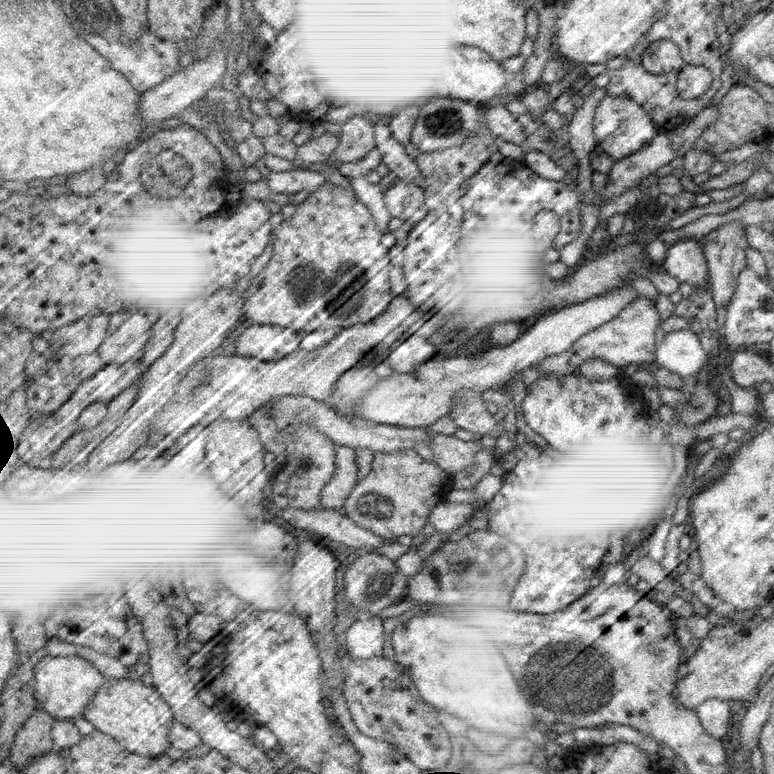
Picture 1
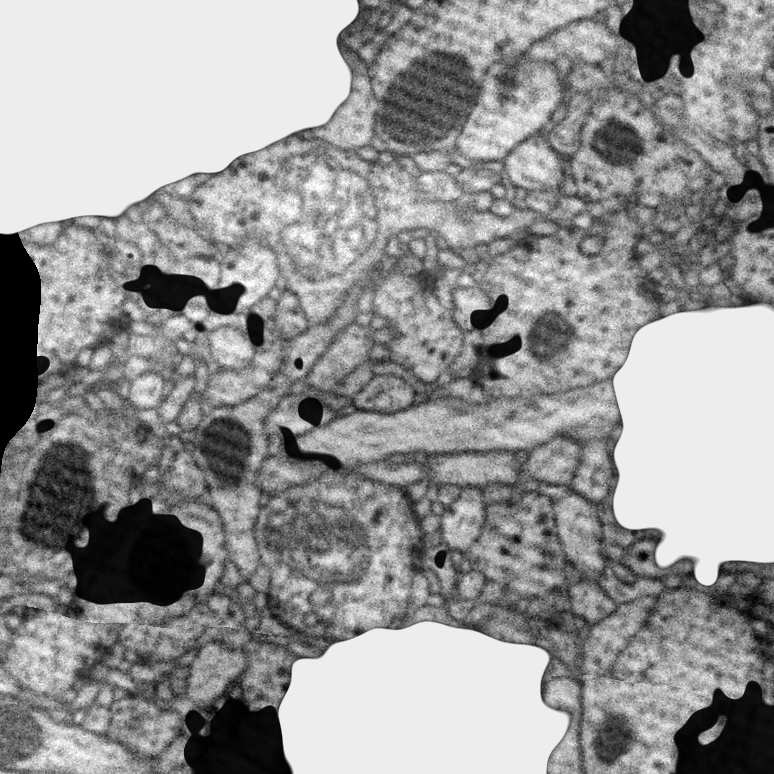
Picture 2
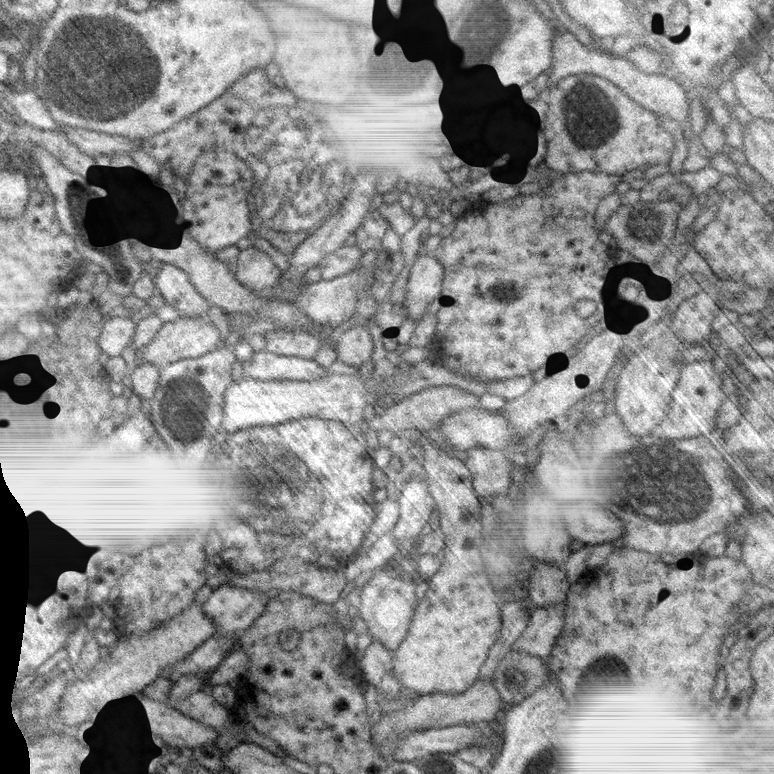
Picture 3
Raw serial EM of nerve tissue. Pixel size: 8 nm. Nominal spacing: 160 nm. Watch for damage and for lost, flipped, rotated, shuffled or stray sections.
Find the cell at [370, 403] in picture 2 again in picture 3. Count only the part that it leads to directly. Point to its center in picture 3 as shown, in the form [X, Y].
[355, 346]

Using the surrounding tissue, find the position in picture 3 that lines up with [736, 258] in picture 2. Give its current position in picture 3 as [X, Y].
[700, 226]

